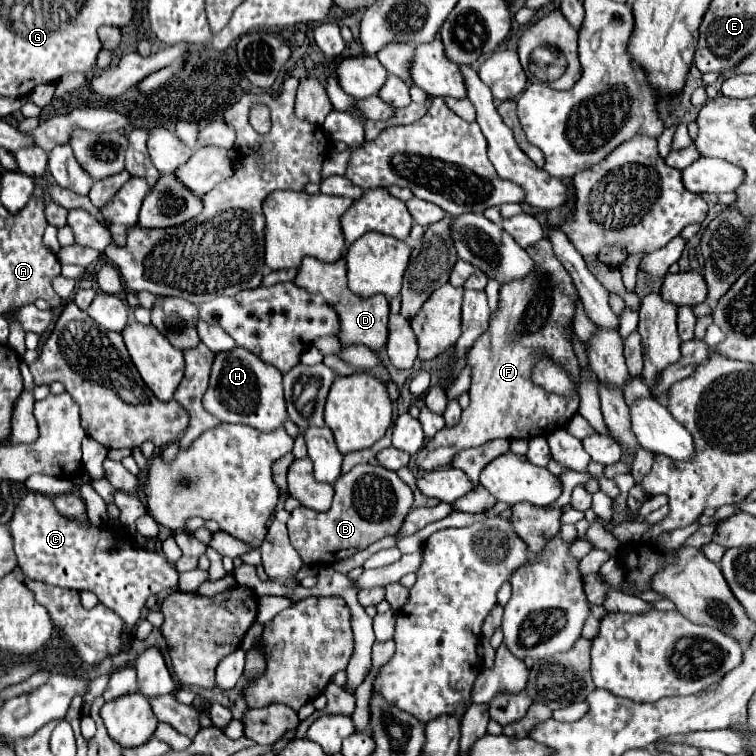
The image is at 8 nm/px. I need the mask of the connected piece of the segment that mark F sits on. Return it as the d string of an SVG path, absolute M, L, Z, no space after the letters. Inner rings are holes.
M541 239L527 253L537 261L537 273L525 281L513 281L513 285L503 285L499 293L499 311L491 315L491 323L483 337L477 339L469 351L467 363L473 367L469 397L471 405L463 411L459 425L443 427L425 447L417 453L415 465L423 471L433 471L445 467L453 461L455 453L469 447L479 447L491 439L529 439L535 435L549 435L569 423L577 413L579 401L565 401L563 397L553 397L537 389L529 381L529 361L535 349L549 349L557 361L565 361L573 369L573 377L579 377L577 357L567 341L569 321L575 315L579 293L569 271L553 253L553 245Z

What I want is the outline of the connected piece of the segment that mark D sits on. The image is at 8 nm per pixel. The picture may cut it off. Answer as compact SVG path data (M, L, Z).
M305 257L301 267L299 267L299 273L295 277L295 285L305 287L313 293L315 291L321 293L327 299L327 303L337 311L339 321L341 321L339 339L341 339L343 345L361 343L361 345L367 345L373 351L379 351L387 341L387 317L389 317L387 315L387 299L381 293L377 293L373 297L359 297L359 295L349 293L345 273L347 273L347 267L345 267L343 257L333 261L333 263L323 263L319 259Z

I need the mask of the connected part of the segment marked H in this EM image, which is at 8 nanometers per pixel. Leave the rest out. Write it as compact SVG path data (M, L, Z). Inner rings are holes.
M237 347L233 351L219 351L211 367L203 407L223 423L243 423L261 431L277 429L287 417L281 379L283 375L273 365L261 361L255 353L249 353L249 349Z

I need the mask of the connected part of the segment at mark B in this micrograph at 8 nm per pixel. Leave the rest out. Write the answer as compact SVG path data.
M363 463L337 479L333 505L327 513L317 513L307 507L297 507L291 513L287 521L289 541L307 565L329 565L335 563L339 555L349 553L351 557L377 539L397 533L411 509L411 503L413 491L397 477L395 471Z

